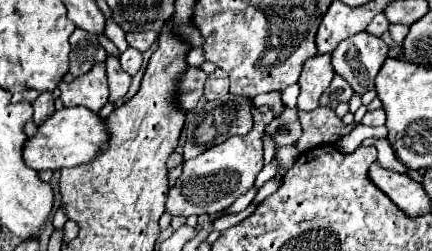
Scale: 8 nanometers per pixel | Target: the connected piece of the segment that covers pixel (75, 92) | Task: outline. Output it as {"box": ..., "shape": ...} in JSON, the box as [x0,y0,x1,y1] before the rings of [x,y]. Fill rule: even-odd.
{"box":[60,63,108,113],"shape":[[[96,63],[86,75],[76,77],[74,81],[60,85],[60,99],[64,107],[82,105],[94,113],[98,113],[108,103],[108,79],[106,79],[106,65]]]}

